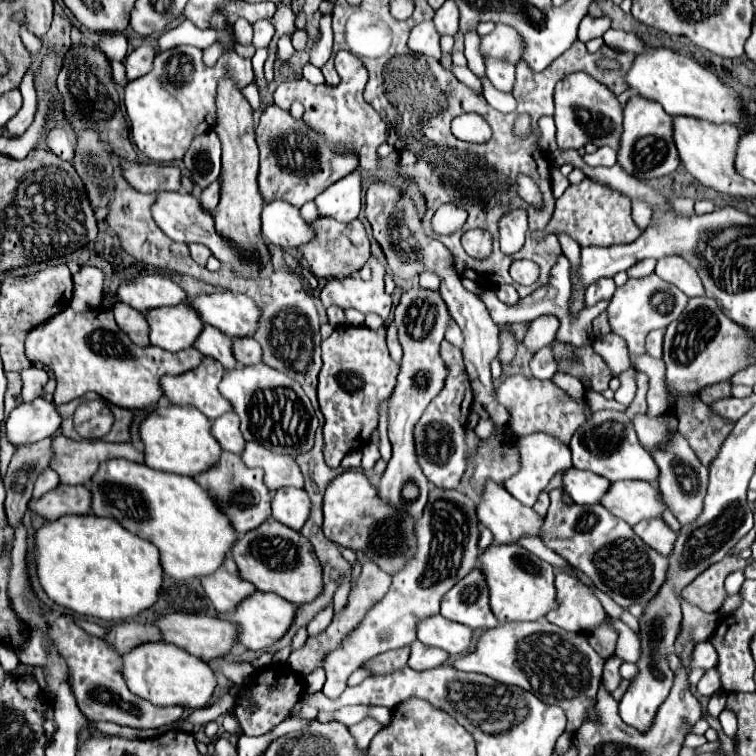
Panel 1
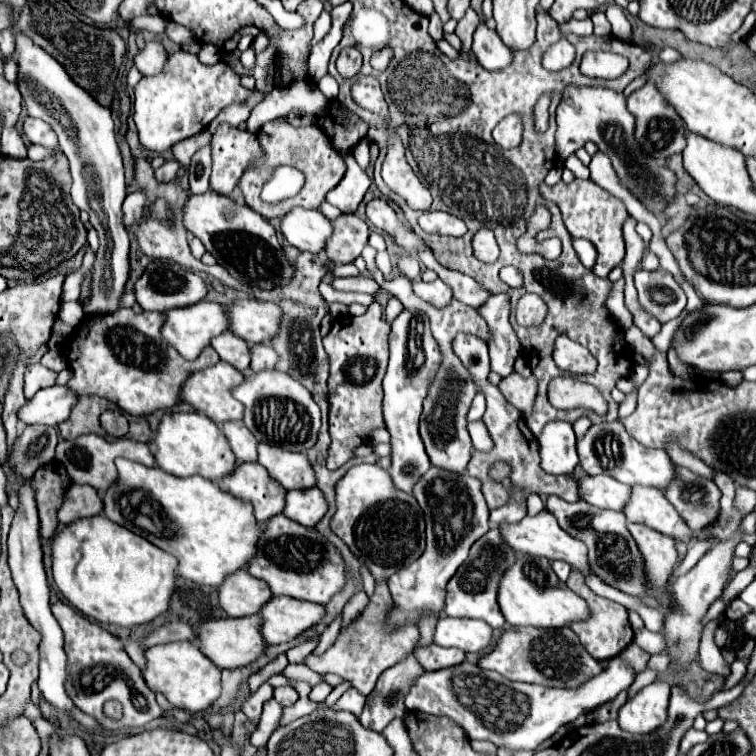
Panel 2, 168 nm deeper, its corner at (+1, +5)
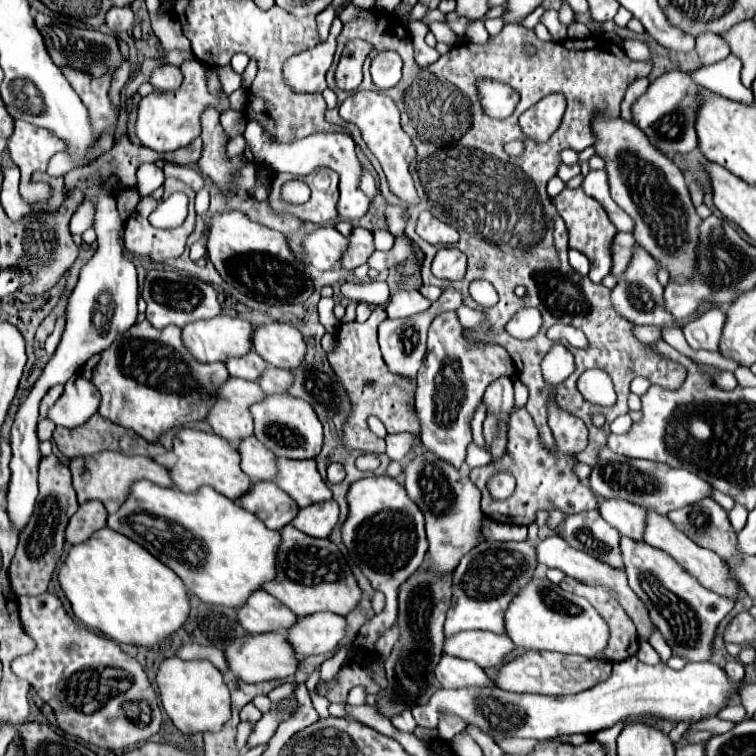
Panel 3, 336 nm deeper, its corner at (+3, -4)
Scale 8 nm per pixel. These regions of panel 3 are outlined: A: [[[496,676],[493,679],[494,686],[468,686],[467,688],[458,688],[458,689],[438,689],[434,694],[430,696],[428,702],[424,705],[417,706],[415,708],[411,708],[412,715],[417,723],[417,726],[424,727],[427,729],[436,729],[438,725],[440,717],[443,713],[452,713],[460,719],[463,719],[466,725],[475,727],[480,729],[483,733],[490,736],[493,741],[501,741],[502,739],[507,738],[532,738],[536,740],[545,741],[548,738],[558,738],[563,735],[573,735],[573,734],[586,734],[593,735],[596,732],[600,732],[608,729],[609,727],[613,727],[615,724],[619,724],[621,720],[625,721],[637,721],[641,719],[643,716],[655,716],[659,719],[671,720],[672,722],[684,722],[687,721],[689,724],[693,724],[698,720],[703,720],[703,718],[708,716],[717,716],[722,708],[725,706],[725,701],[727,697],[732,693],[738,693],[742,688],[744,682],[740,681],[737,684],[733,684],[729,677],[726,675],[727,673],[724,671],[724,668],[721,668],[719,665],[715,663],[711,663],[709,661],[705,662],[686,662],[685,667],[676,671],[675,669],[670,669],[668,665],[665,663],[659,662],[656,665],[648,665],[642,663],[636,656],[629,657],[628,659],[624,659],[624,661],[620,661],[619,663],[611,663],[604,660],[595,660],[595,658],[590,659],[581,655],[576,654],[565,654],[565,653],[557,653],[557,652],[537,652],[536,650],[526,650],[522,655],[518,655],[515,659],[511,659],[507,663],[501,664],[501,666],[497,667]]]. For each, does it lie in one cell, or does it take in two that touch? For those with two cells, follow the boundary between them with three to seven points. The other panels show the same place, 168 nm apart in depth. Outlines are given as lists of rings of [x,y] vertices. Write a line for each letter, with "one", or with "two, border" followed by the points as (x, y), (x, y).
A: two, border (613, 663), (606, 678), (575, 693), (552, 695), (514, 692), (494, 686)

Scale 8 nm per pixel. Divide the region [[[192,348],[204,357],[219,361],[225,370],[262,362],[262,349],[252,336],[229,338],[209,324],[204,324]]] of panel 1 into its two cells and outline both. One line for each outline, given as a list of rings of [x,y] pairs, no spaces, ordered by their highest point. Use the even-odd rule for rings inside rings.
[[[204,324],[199,335],[192,342],[192,348],[195,348],[196,352],[204,355],[204,357],[219,361],[219,364],[223,365],[225,370],[238,366],[231,347],[232,338],[227,337],[219,329],[209,324]]]
[[[250,337],[232,338],[231,350],[238,366],[254,365],[262,362],[262,349],[259,343]]]

